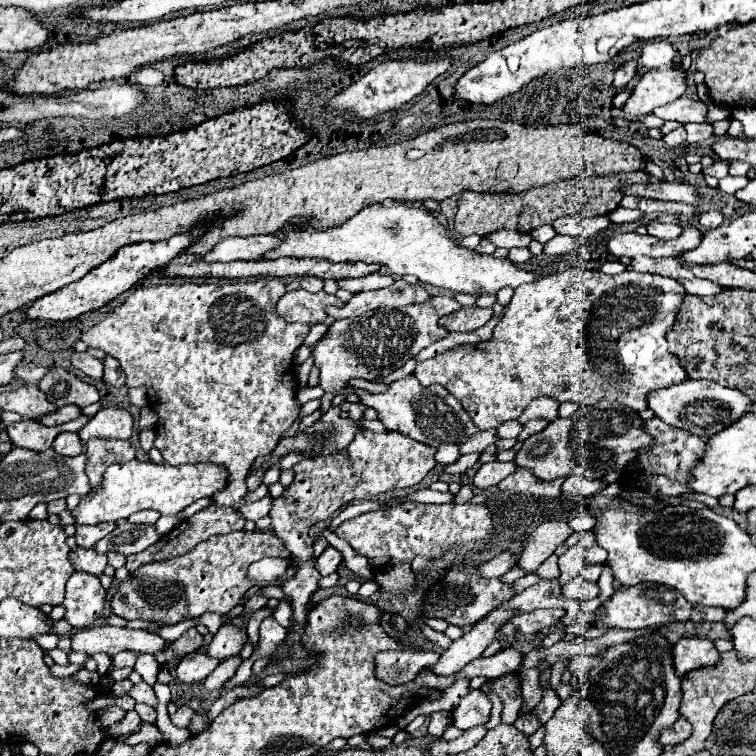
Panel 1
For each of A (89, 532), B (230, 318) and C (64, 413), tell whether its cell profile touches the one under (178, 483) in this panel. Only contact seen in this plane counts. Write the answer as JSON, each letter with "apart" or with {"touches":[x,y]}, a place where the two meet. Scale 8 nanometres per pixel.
{"A":{"touches":[95,523]},"B":{"touches":[206,462]},"C":"apart"}

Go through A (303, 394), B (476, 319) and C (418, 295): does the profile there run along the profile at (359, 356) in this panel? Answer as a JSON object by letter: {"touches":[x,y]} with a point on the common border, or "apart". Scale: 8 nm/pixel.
{"A":{"touches":[321,390]},"B":{"touches":[444,316]},"C":{"touches":[380,308]}}

